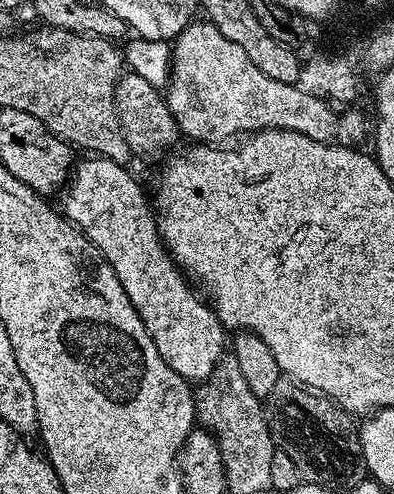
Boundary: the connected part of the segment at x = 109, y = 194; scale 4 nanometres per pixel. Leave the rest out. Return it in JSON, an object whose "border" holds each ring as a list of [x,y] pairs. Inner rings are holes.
{"border":[[[90,155],[87,158],[87,161],[82,161],[79,165],[77,162],[73,166],[68,184],[61,194],[61,197],[63,196],[62,205],[60,204],[62,216],[82,230],[82,234],[102,252],[104,259],[116,273],[120,287],[124,287],[132,307],[138,312],[152,343],[156,343],[156,351],[160,351],[160,359],[164,359],[164,363],[168,363],[172,371],[179,373],[188,382],[205,381],[214,374],[214,368],[224,356],[222,324],[218,322],[213,308],[195,292],[191,282],[171,259],[170,252],[163,245],[162,237],[158,233],[158,223],[151,198],[149,196],[146,198],[146,193],[138,186],[137,179],[129,173],[131,170],[101,155]]]}

